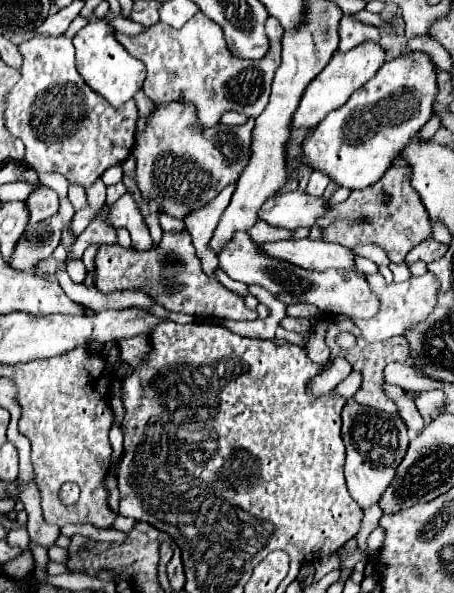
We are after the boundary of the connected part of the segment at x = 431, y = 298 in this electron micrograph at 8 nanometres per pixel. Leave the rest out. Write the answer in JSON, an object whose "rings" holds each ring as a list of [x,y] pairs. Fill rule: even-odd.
{"rings":[[[368,274],[366,280],[368,280],[370,288],[380,298],[380,312],[368,320],[352,318],[352,322],[360,328],[362,336],[368,342],[380,342],[380,340],[388,340],[392,336],[400,336],[402,332],[406,332],[406,328],[410,328],[416,322],[422,322],[434,310],[438,284],[436,284],[436,278],[432,274],[424,274],[420,278],[410,278],[402,284],[386,284],[380,274]]]}

